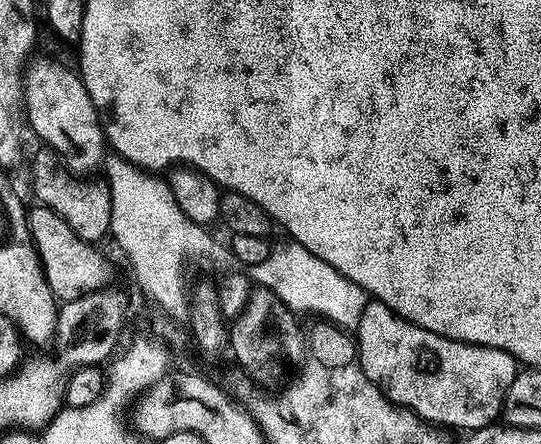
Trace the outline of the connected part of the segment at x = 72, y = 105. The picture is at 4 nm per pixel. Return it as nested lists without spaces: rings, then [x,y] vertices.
[[[32,56],[26,62],[23,70],[23,99],[25,106],[25,121],[31,124],[31,129],[40,137],[42,144],[51,152],[62,159],[67,168],[83,173],[85,169],[97,168],[104,160],[105,134],[99,119],[99,110],[96,109],[93,99],[87,93],[87,88],[83,78],[79,76],[74,68],[66,69],[59,61],[54,61],[51,57]]]

